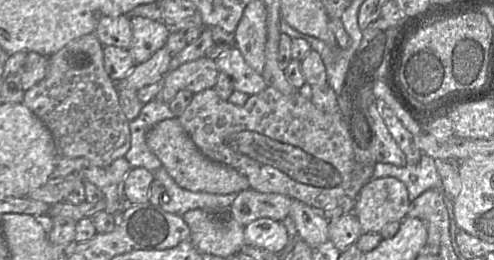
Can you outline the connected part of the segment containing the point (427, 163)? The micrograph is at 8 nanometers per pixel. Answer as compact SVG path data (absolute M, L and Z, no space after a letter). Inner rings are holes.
M423 153L419 163L415 165L406 164L403 167L376 162L373 178L381 177L395 177L403 182L407 188L410 201L413 201L429 189L440 190L443 193L450 219L455 219L453 202L449 199L447 192L443 190L441 178L437 172L433 157Z

